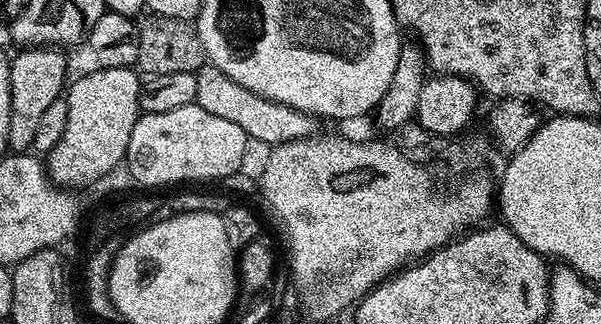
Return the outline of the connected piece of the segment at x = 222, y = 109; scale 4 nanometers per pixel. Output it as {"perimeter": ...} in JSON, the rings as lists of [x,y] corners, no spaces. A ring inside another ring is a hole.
{"perimeter":[[[214,65],[201,66],[195,75],[198,80],[195,105],[206,108],[206,112],[222,120],[231,120],[233,124],[238,124],[253,143],[265,142],[265,147],[271,148],[282,142],[310,138],[317,133],[318,122],[313,115],[303,114],[301,110],[295,110],[286,104],[278,104],[274,100],[266,100],[250,92],[250,88],[242,88],[242,84],[230,80],[226,72],[222,72]]]}

